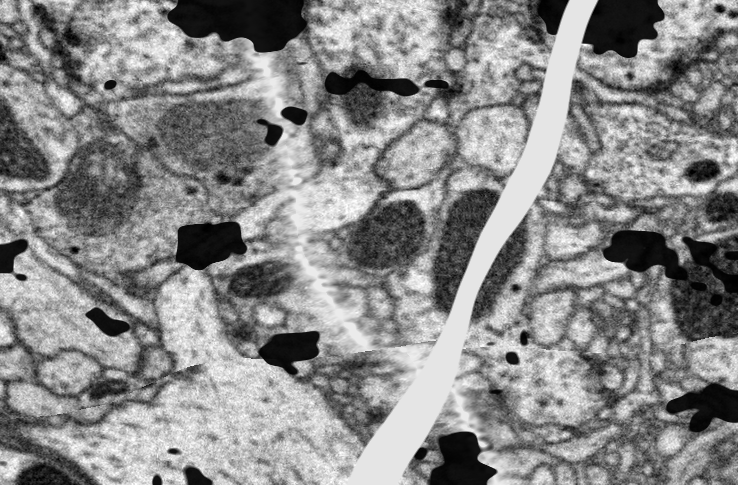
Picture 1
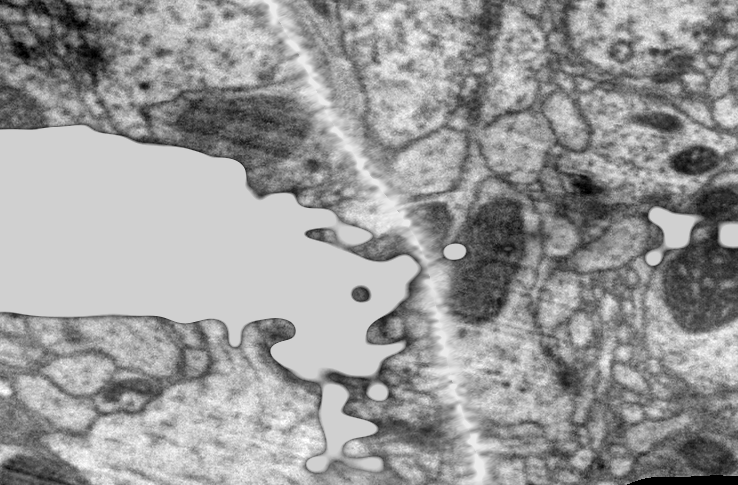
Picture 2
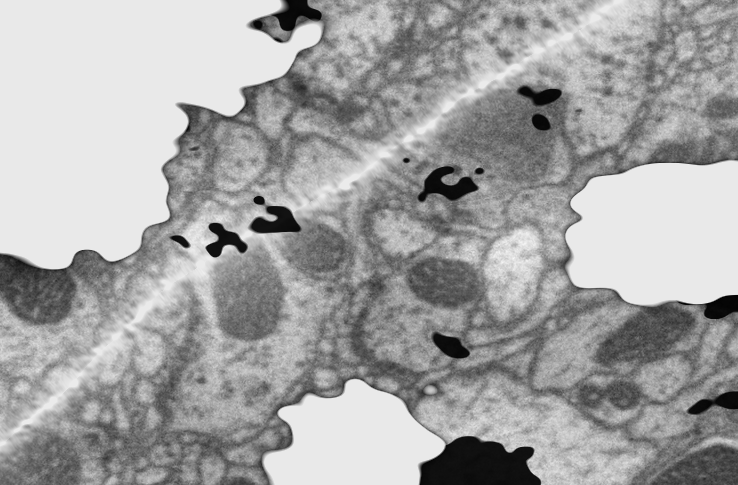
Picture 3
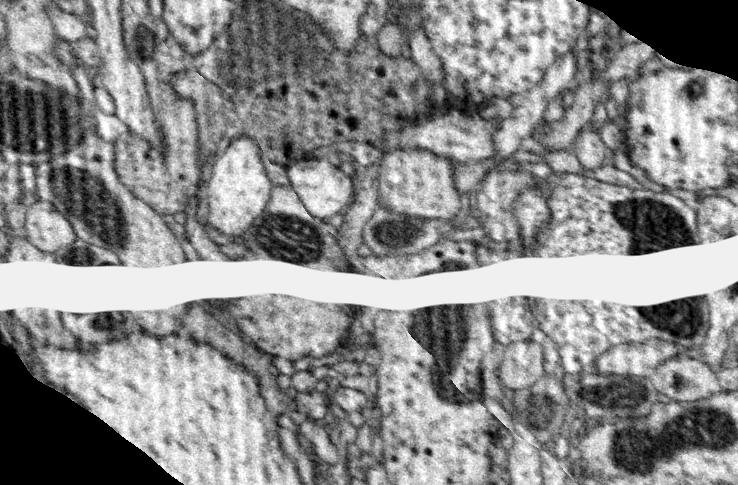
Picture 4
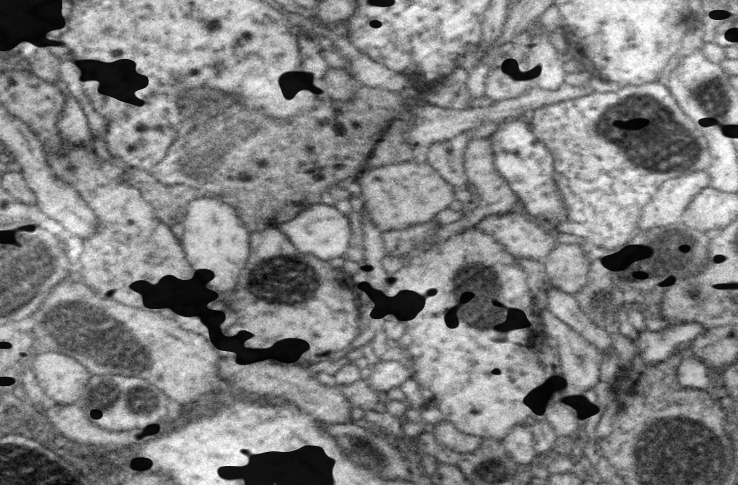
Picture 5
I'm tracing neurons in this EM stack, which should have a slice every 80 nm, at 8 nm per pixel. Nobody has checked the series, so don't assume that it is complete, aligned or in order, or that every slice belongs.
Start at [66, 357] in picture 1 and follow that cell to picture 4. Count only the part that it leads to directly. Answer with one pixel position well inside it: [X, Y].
[49, 231]

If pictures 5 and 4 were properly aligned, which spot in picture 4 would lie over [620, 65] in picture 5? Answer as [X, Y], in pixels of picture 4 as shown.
[659, 169]

